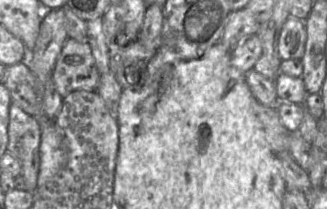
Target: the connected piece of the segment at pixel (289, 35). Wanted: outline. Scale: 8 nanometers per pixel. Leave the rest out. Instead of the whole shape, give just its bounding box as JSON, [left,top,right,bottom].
[278,17,306,60]

